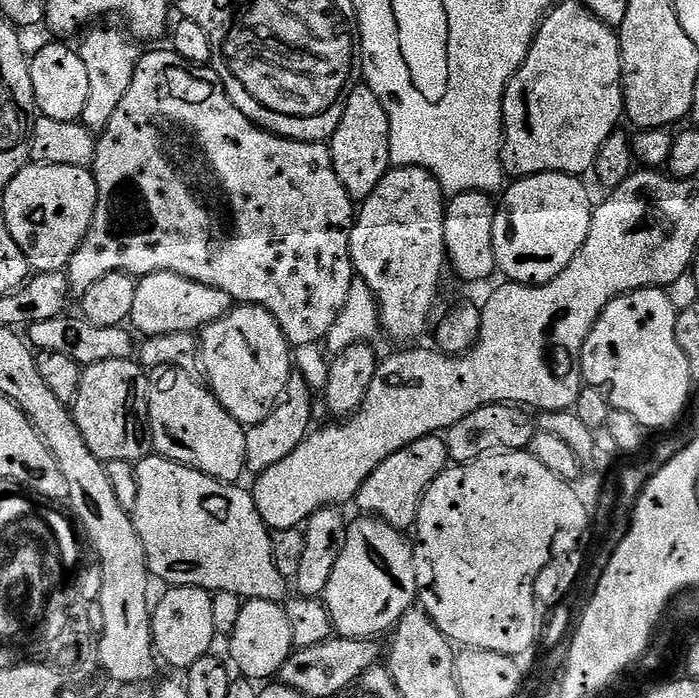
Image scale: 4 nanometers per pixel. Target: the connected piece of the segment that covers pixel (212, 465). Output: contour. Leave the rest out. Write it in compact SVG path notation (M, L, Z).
M153 368L148 378L148 431L150 444L159 455L165 456L188 468L197 468L224 484L236 484L240 475L245 475L246 428L219 404L211 391L199 379L187 376L177 368Z

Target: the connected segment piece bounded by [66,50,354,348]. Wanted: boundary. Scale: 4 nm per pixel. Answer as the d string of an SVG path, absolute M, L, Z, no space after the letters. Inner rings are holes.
M145 51L140 57L130 88L118 102L118 110L114 110L114 118L104 127L98 136L99 163L108 164L108 172L99 173L101 185L113 184L116 188L133 188L144 196L156 196L148 205L128 204L125 208L104 208L97 206L94 210L92 225L82 246L70 258L66 275L68 287L73 297L84 295L98 278L111 272L128 272L134 277L149 276L155 272L173 272L182 274L182 278L190 278L194 282L202 282L202 286L214 286L218 290L226 290L230 298L237 304L258 304L266 309L278 322L282 334L289 345L301 348L307 344L320 344L334 326L338 314L342 314L342 306L346 306L346 297L350 294L350 286L354 279L354 269L350 258L348 233L354 223L354 202L346 194L342 182L338 182L338 174L334 174L334 162L327 143L307 144L301 140L287 140L284 136L275 136L253 124L242 110L238 110L230 102L215 72L208 66L193 66L183 60L177 52Z

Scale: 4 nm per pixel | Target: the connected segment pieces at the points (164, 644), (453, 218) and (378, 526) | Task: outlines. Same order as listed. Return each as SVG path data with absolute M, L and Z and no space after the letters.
M175 586L167 591L152 608L152 646L161 661L164 659L172 668L187 670L198 662L198 658L209 655L213 651L212 643L218 640L218 633L214 630L213 593L205 588Z
M463 192L451 197L444 206L444 241L451 271L476 284L497 275L494 254L494 218L497 201L487 192Z
M360 518L347 525L344 530L344 541L340 544L338 562L334 562L334 570L330 574L330 582L326 582L326 590L322 597L324 605L332 619L332 627L337 637L346 640L370 640L380 635L391 633L400 620L413 611L418 600L416 590L416 554L403 531L391 528L385 520L379 518Z

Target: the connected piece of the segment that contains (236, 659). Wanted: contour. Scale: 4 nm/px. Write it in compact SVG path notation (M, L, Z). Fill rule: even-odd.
M250 600L242 603L242 614L238 614L238 623L234 625L227 644L232 651L231 663L234 668L236 663L235 671L243 679L268 682L279 677L286 658L290 658L294 651L290 634L290 618L286 618L285 605L274 600Z

